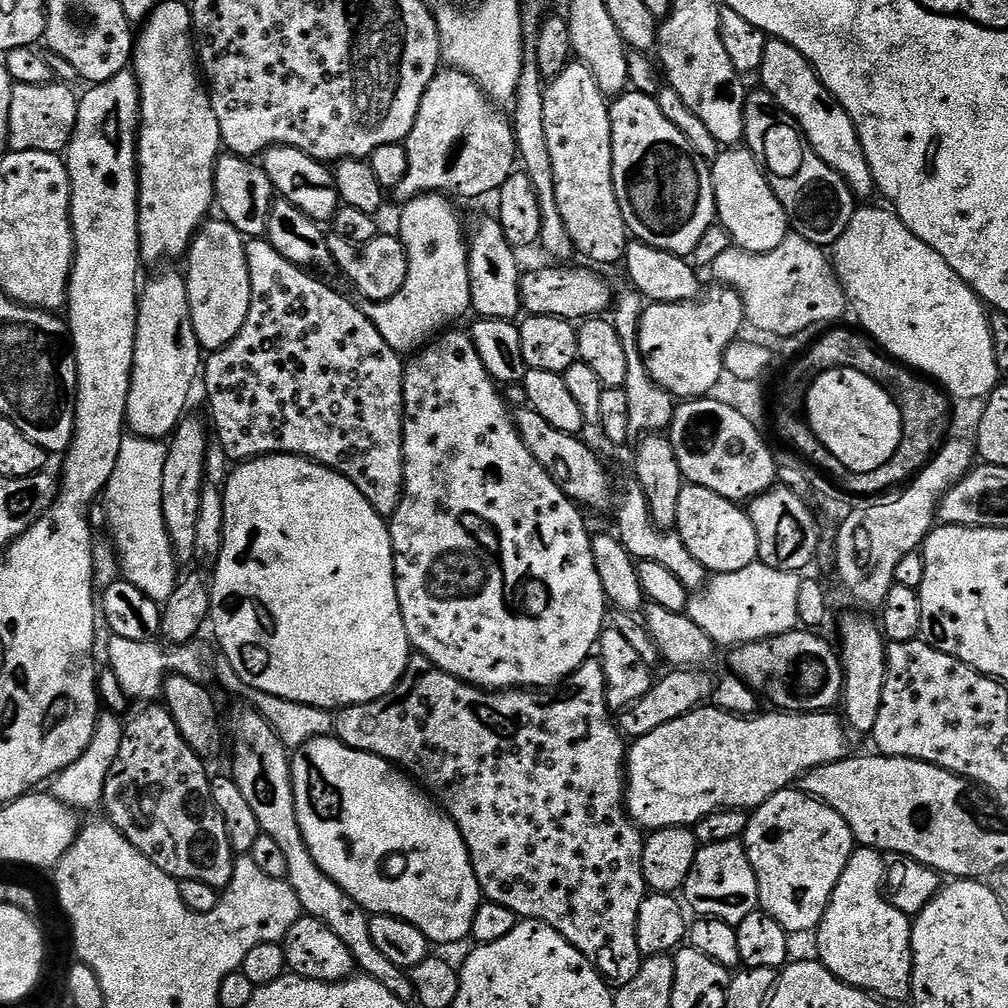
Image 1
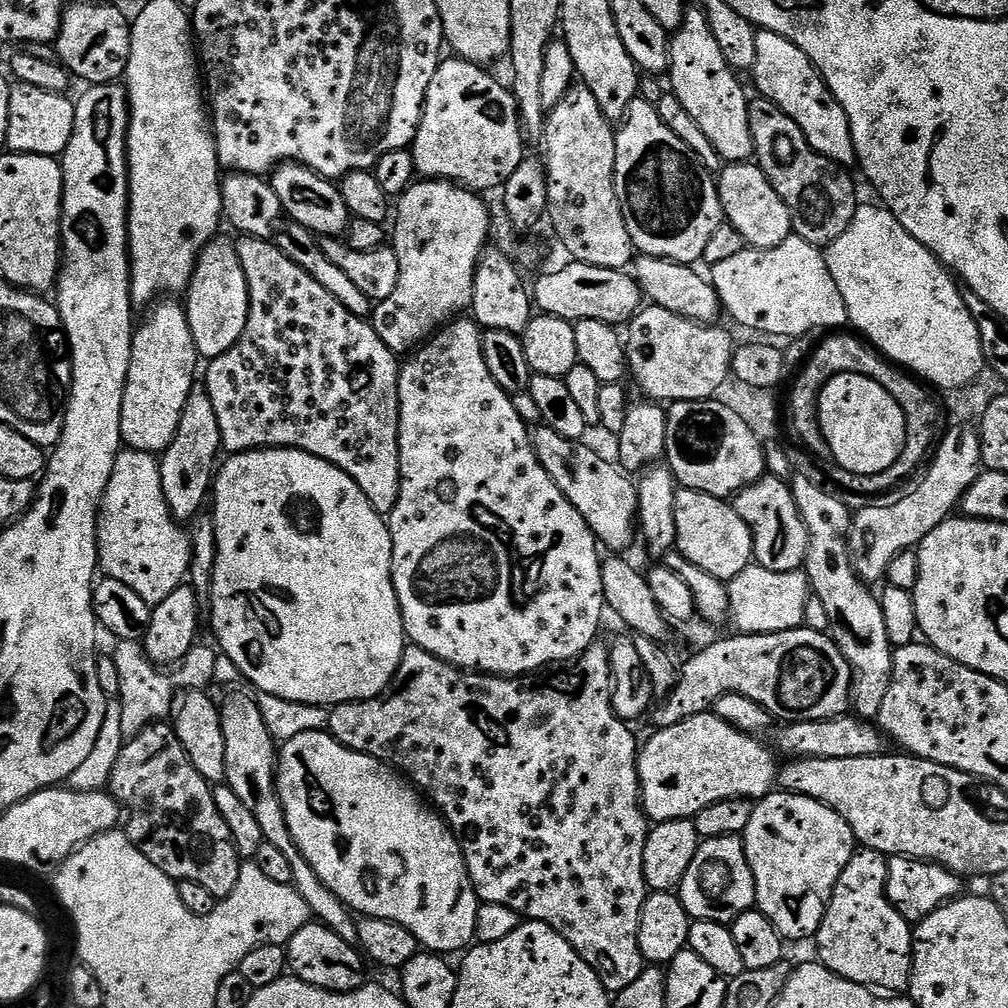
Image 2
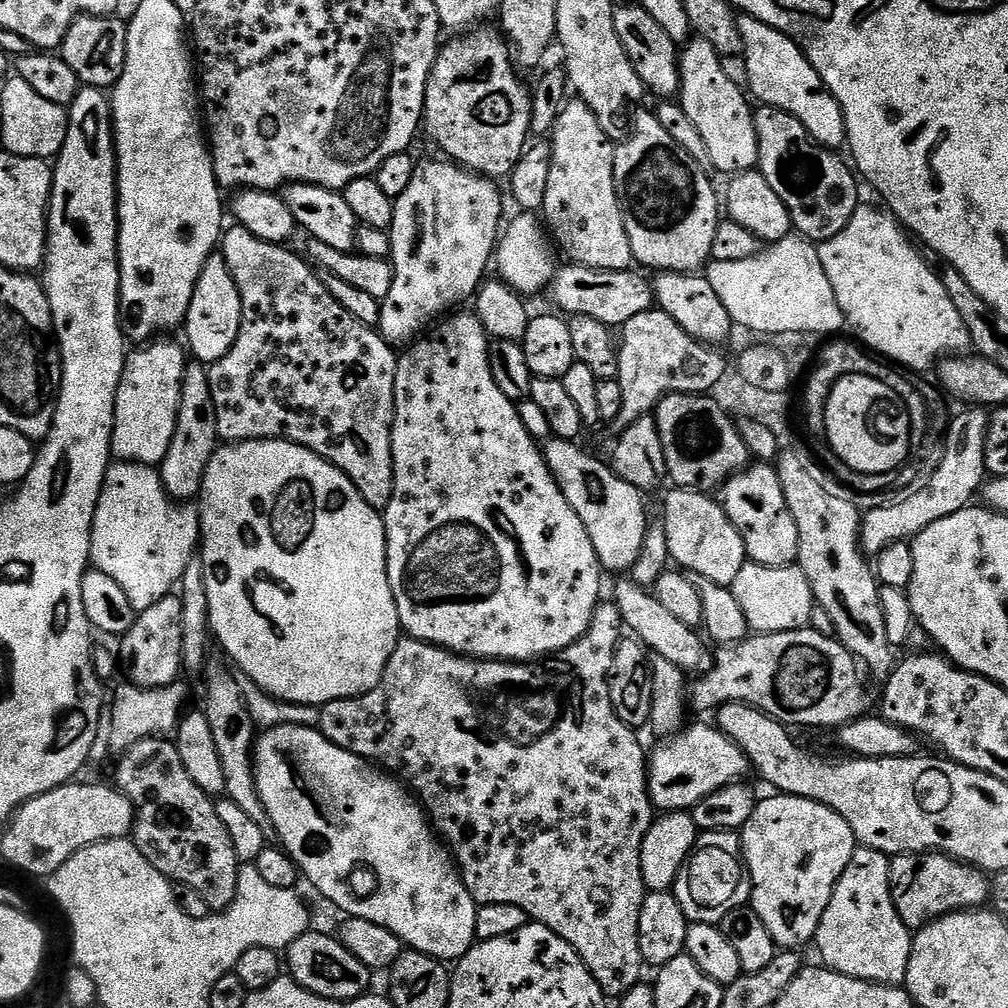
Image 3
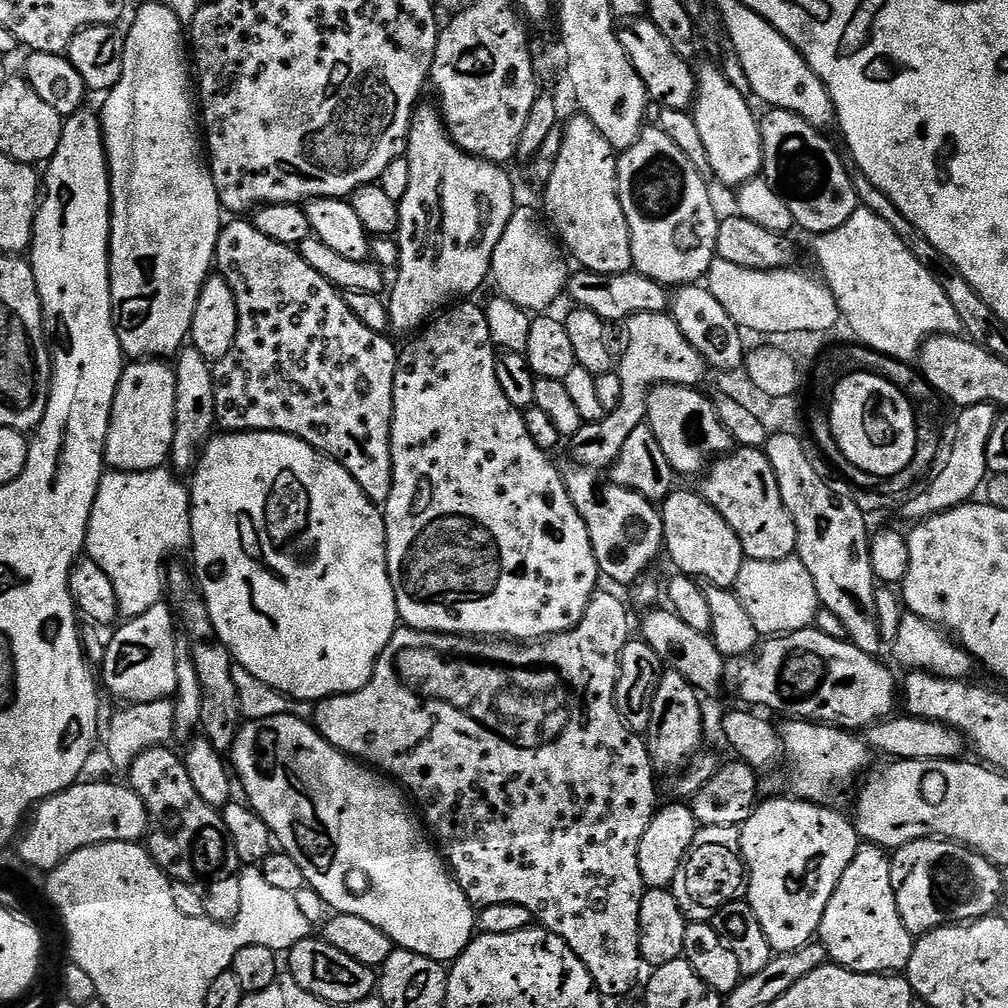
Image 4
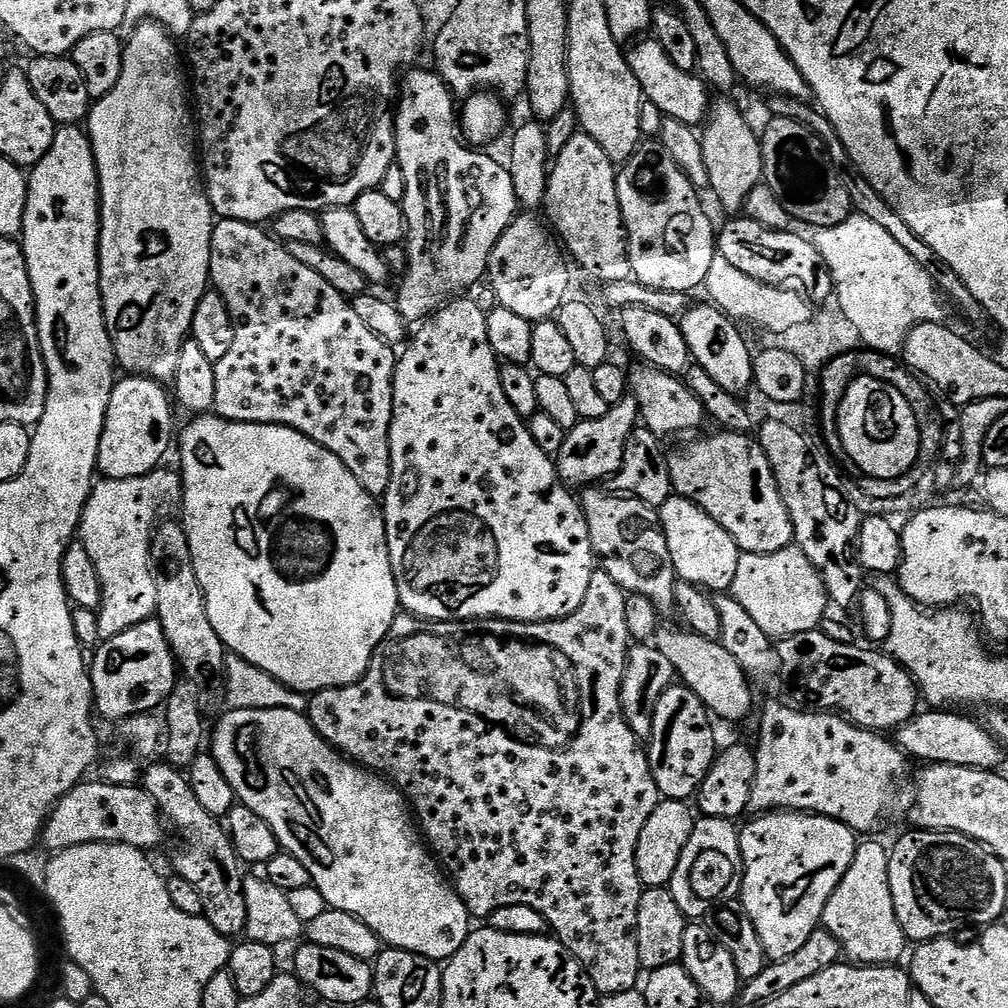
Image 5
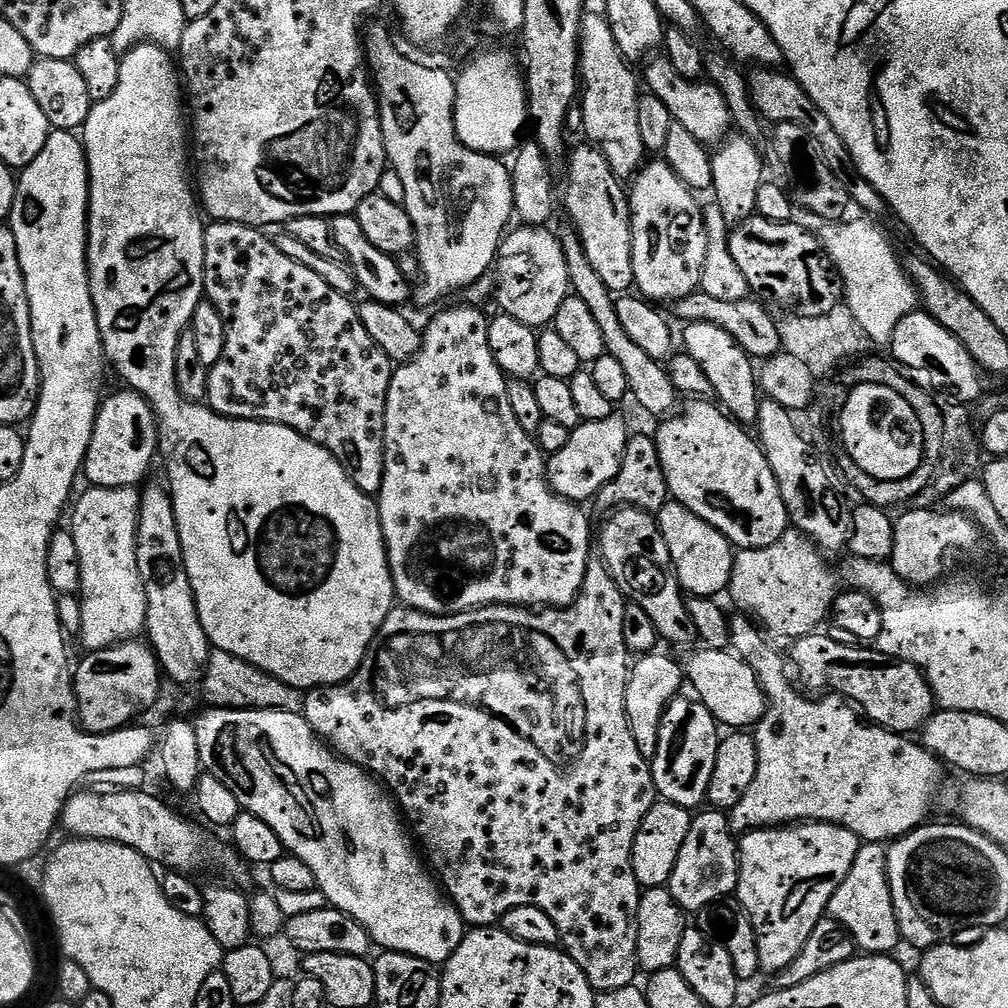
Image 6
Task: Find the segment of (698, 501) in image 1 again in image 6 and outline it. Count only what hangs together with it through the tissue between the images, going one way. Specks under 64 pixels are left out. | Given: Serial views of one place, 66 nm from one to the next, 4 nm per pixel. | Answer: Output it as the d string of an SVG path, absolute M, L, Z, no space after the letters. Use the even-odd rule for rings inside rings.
M669 502L660 509L658 523L662 538L670 550L672 567L680 587L688 596L719 597L719 592L732 583L732 558L734 546L714 526L702 522L698 514L686 510L686 506Z

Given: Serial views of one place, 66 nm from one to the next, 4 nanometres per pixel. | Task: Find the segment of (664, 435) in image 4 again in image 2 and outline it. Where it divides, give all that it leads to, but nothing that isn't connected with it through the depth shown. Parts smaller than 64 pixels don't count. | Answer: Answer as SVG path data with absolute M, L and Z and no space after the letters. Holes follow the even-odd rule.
M715 398L674 400L666 411L664 460L680 488L728 500L765 475L765 445L730 406L722 406Z

